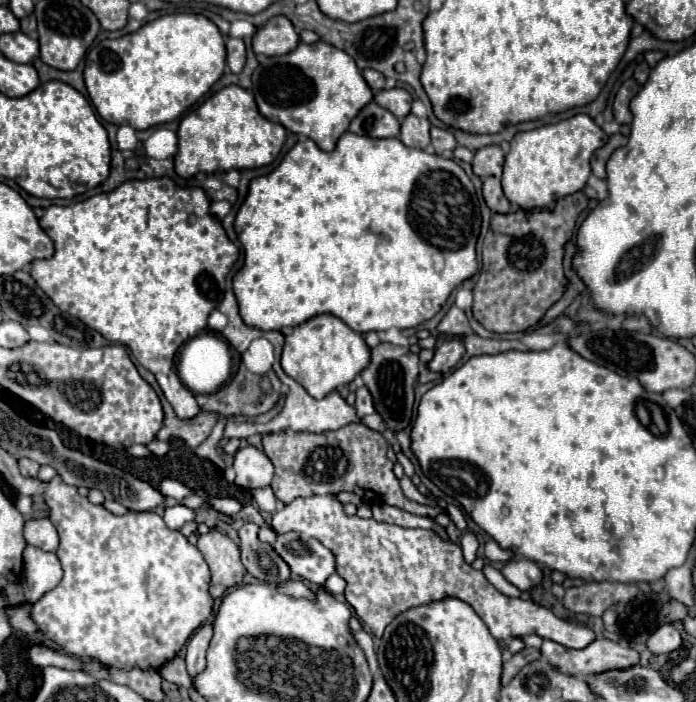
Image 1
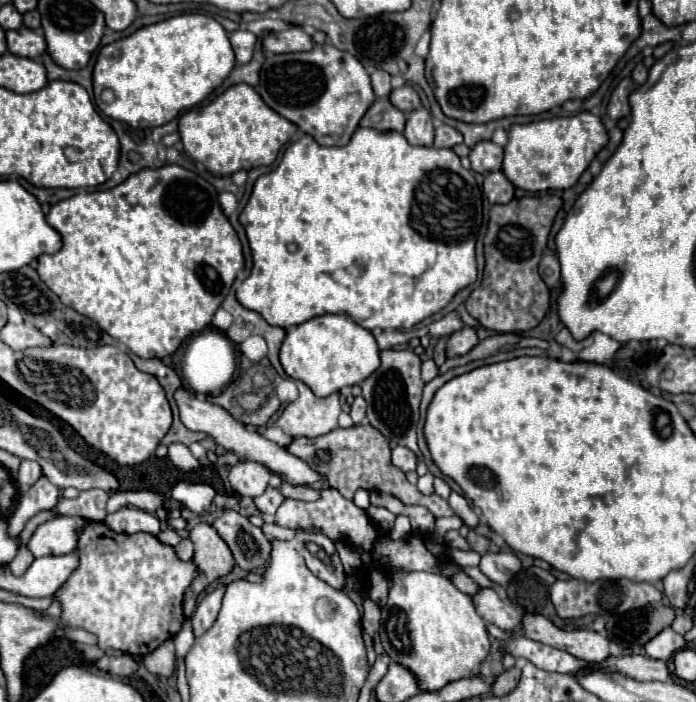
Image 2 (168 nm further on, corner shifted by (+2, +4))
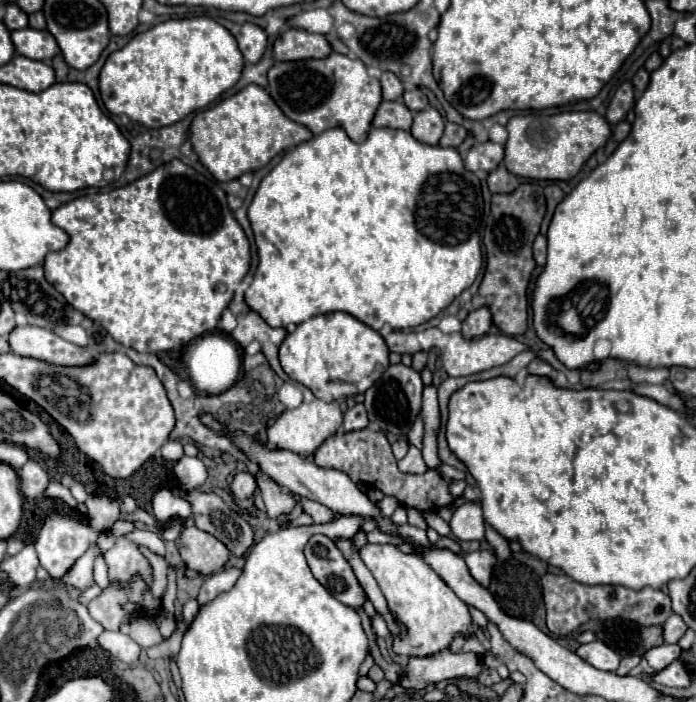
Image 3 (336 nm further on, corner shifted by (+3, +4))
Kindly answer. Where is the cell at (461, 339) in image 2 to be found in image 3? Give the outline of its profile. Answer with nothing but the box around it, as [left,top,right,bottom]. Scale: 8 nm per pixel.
[463,306,493,338]

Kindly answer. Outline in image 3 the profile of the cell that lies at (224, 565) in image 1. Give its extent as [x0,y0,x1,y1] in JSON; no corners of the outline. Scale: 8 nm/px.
[179,526,229,576]

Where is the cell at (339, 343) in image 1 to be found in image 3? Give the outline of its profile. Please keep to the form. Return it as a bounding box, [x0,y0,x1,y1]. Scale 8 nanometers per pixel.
[279,312,389,402]

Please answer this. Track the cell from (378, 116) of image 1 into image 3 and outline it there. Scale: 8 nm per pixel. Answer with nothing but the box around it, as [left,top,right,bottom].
[373,100,413,130]

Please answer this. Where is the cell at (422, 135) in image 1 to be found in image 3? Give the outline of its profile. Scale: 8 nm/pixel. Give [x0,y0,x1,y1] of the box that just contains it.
[411,108,443,144]

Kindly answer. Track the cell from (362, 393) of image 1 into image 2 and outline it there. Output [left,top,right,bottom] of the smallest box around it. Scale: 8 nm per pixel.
[350,396,366,424]

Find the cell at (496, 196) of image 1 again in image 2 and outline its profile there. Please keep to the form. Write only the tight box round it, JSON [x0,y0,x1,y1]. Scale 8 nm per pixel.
[484,172,516,204]

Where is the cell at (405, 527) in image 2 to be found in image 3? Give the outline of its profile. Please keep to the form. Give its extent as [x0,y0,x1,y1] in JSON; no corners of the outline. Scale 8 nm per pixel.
[361,544,471,656]

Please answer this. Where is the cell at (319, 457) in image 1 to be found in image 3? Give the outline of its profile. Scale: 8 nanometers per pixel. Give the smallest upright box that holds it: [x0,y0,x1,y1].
[315,428,453,510]

